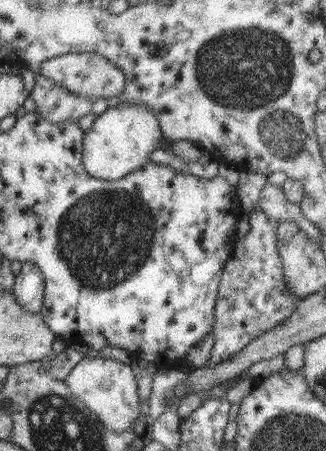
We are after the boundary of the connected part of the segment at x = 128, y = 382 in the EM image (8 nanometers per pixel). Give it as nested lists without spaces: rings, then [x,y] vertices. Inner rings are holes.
[[[87,354],[71,369],[63,382],[72,395],[75,395],[92,413],[95,413],[111,432],[126,430],[134,432],[133,428],[140,415],[142,401],[139,401],[137,383],[130,365],[108,356]]]

